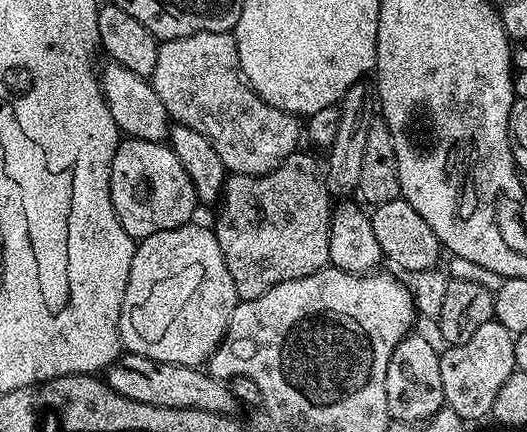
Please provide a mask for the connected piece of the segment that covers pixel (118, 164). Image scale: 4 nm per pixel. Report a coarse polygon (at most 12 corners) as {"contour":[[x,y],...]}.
{"contour":[[120,139],[111,197],[136,242],[192,223],[193,182],[166,143]]}

